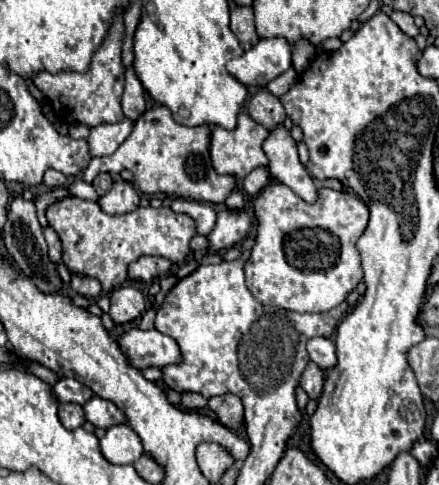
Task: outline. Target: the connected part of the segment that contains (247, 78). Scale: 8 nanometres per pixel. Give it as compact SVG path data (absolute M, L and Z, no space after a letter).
M284 38L260 40L242 56L230 60L226 70L244 86L266 88L270 80L280 76L292 66L290 46Z

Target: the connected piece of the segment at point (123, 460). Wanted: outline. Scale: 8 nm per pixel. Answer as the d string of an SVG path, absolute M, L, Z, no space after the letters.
M112 426L100 440L100 450L110 464L134 464L142 454L142 440L130 426Z

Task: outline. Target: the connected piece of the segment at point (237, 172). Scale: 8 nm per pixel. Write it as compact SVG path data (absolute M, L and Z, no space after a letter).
M246 112L238 114L238 126L234 130L214 126L212 138L210 138L210 160L214 170L220 174L232 174L232 176L244 178L256 166L266 166L268 158L262 152L262 142L266 140L266 136L268 136L268 130L262 124L256 124Z

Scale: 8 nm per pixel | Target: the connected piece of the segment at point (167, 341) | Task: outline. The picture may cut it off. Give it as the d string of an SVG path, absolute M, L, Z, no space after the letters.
M128 330L120 340L120 346L128 354L132 366L144 370L148 366L170 366L182 362L182 352L170 336L158 332L158 330Z

